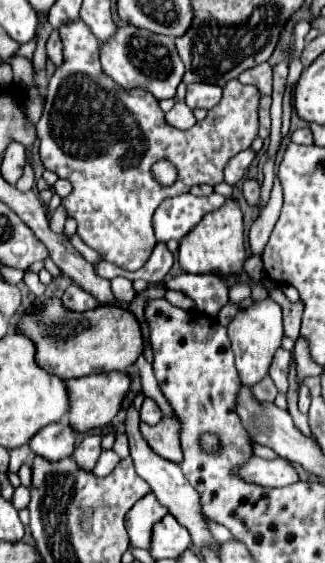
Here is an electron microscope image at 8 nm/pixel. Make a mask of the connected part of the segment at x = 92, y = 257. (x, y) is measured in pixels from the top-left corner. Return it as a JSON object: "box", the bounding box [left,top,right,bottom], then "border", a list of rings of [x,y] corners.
{"box":[69,234,103,265],"border":[[[74,234],[74,236],[72,236],[69,241],[75,250],[91,264],[94,265],[103,259],[102,256],[98,254],[98,252],[92,250],[89,246],[84,244],[84,242],[82,242],[81,238],[77,234]]]}

